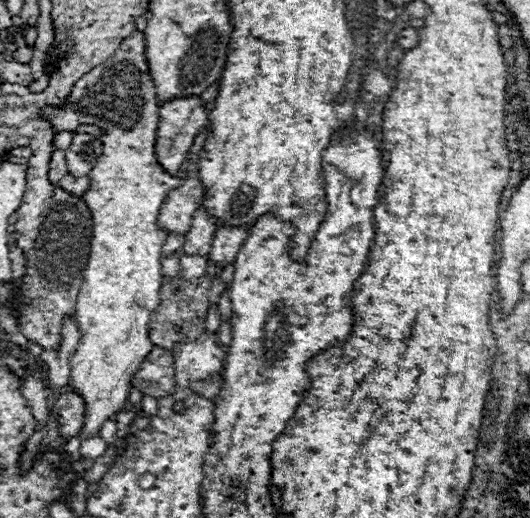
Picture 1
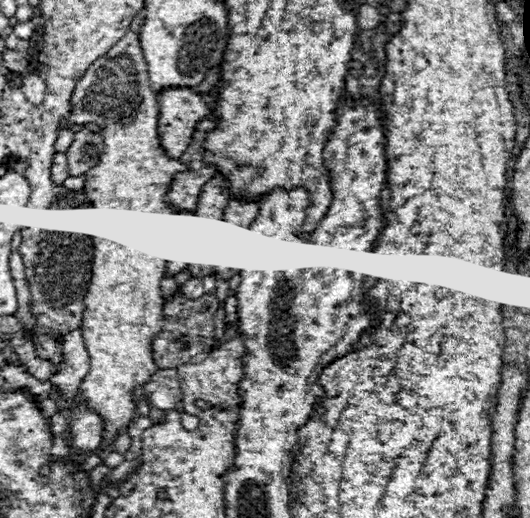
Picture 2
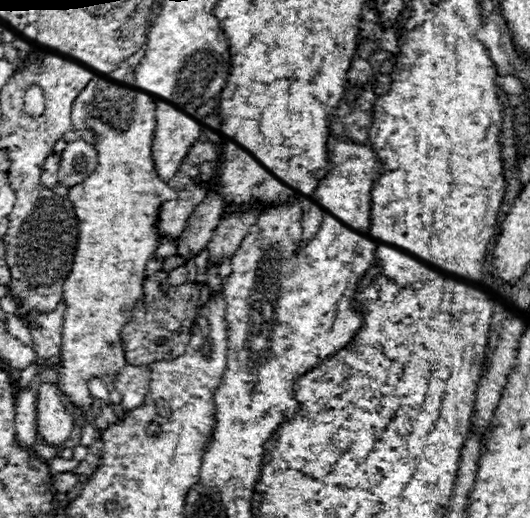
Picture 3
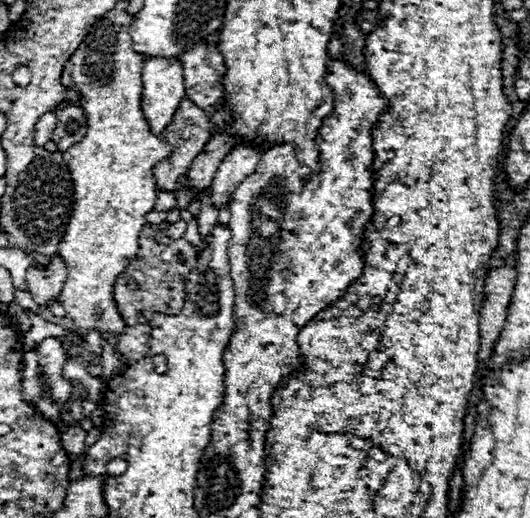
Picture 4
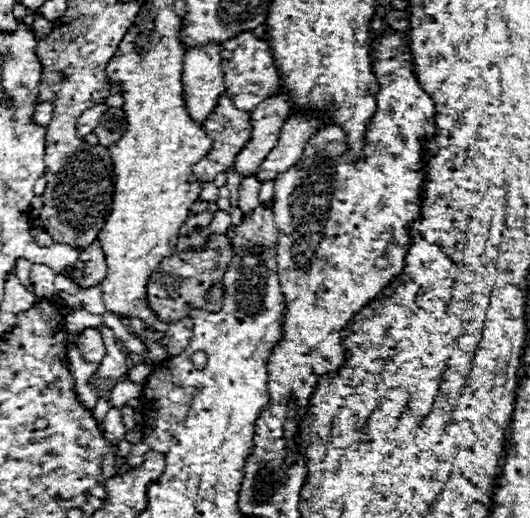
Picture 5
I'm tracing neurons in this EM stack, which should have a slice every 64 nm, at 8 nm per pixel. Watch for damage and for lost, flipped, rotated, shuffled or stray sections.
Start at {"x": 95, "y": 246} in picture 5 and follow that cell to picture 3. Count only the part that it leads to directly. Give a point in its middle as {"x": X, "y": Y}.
{"x": 47, "y": 328}

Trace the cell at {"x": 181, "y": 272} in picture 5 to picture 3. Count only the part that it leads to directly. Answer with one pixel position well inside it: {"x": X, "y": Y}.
{"x": 160, "y": 328}

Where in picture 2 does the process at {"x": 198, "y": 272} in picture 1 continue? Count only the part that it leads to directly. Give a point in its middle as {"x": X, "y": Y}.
{"x": 194, "y": 288}

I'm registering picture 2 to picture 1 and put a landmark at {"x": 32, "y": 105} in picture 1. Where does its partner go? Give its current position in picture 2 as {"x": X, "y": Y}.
{"x": 29, "y": 110}

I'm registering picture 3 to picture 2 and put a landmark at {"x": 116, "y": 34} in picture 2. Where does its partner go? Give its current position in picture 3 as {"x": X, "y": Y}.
{"x": 109, "y": 67}

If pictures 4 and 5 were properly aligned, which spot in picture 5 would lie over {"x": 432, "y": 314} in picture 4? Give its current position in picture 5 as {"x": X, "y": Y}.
{"x": 473, "y": 312}

